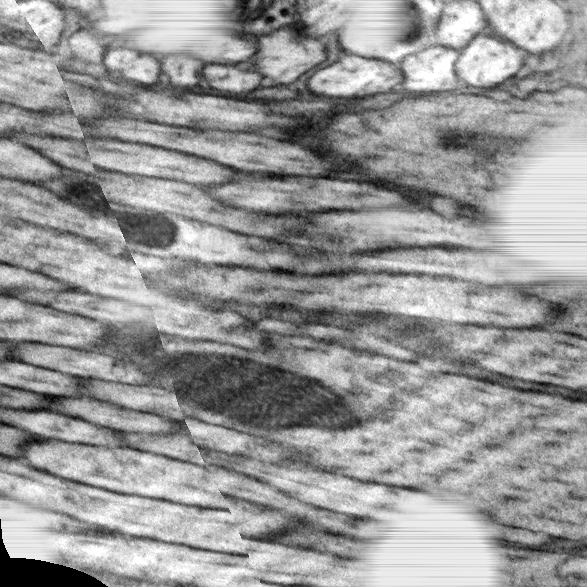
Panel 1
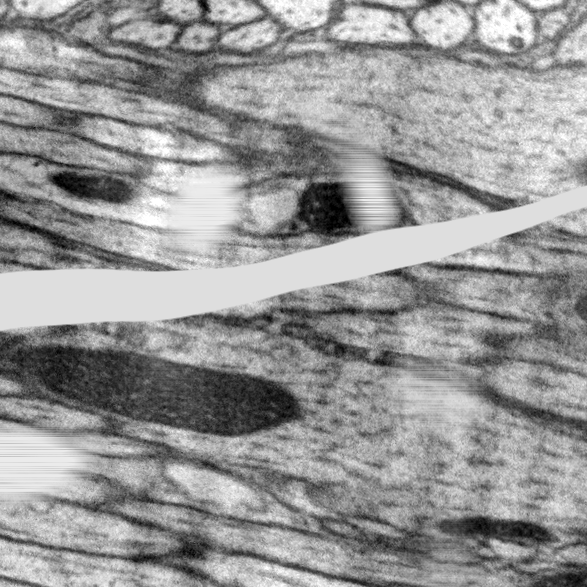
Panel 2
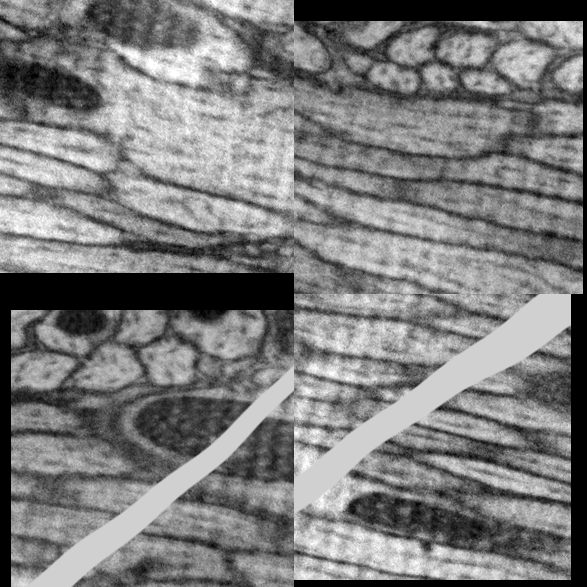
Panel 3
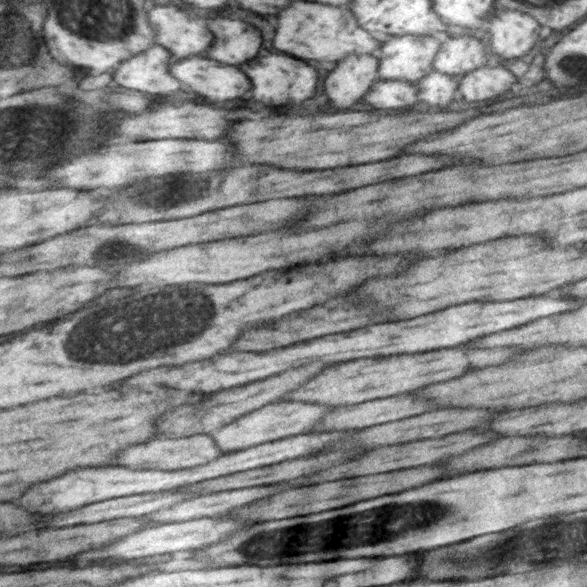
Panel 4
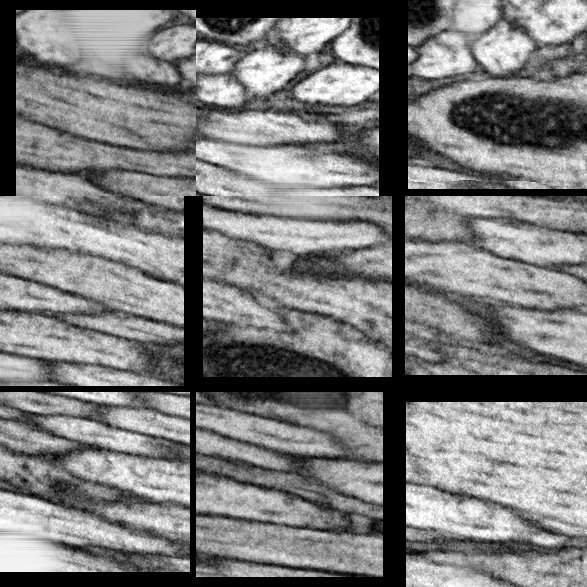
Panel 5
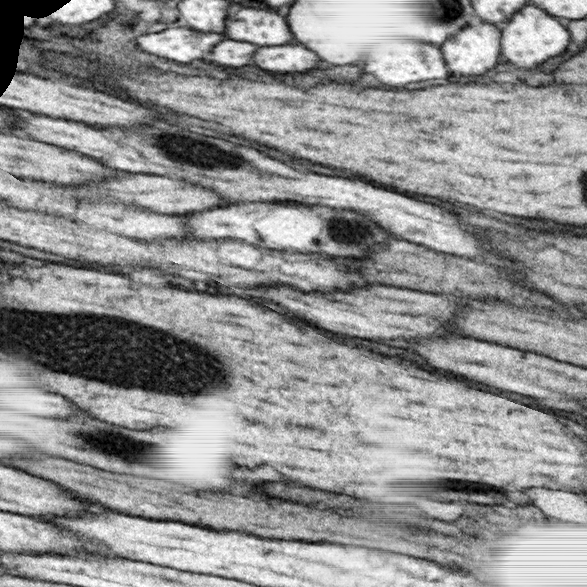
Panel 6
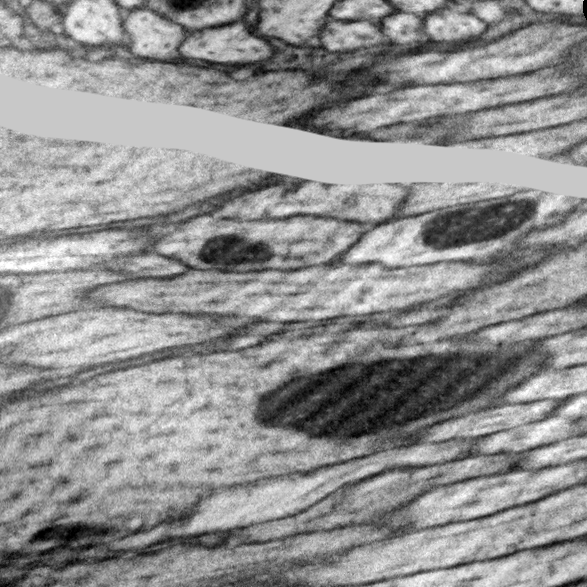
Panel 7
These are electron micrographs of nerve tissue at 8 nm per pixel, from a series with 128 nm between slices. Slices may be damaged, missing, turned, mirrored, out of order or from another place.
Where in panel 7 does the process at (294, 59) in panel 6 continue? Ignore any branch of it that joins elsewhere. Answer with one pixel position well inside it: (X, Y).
(342, 36)

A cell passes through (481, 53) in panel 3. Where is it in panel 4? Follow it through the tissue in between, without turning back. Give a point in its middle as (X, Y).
(404, 58)

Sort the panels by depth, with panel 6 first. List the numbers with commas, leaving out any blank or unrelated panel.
6, 2, 7, 1, 5, 3, 4

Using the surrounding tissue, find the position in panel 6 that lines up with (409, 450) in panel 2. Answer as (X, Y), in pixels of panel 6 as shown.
(388, 420)

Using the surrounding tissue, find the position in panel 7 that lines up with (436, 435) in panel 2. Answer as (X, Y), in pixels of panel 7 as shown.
(153, 423)

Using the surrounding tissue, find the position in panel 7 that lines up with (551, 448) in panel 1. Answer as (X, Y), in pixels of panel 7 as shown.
(40, 446)

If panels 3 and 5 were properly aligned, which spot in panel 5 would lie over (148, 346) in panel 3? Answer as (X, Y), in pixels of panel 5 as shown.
(470, 38)

